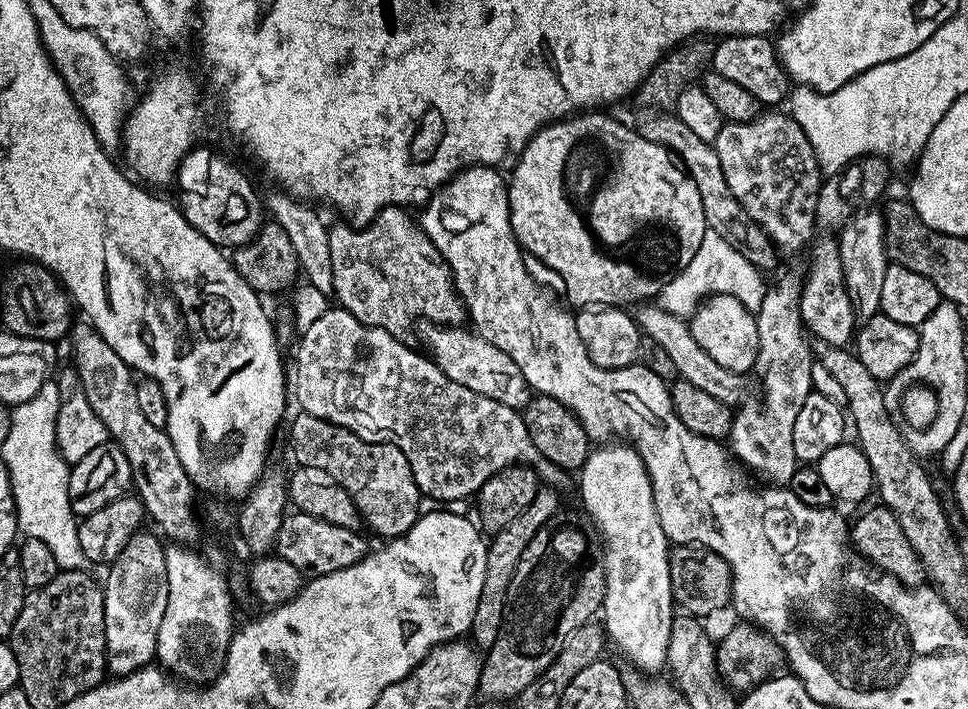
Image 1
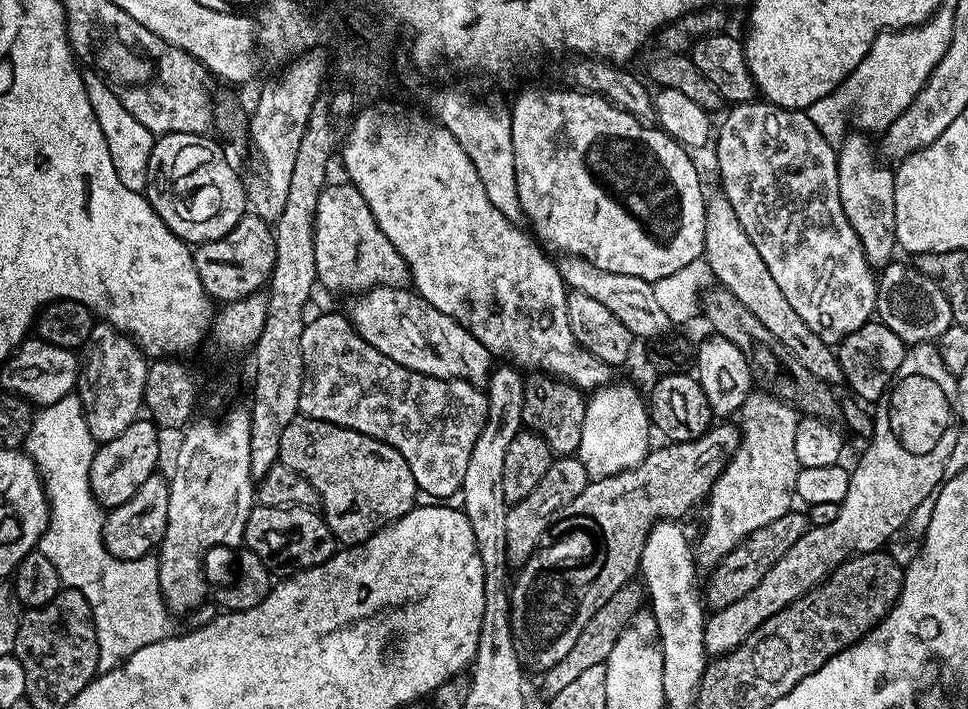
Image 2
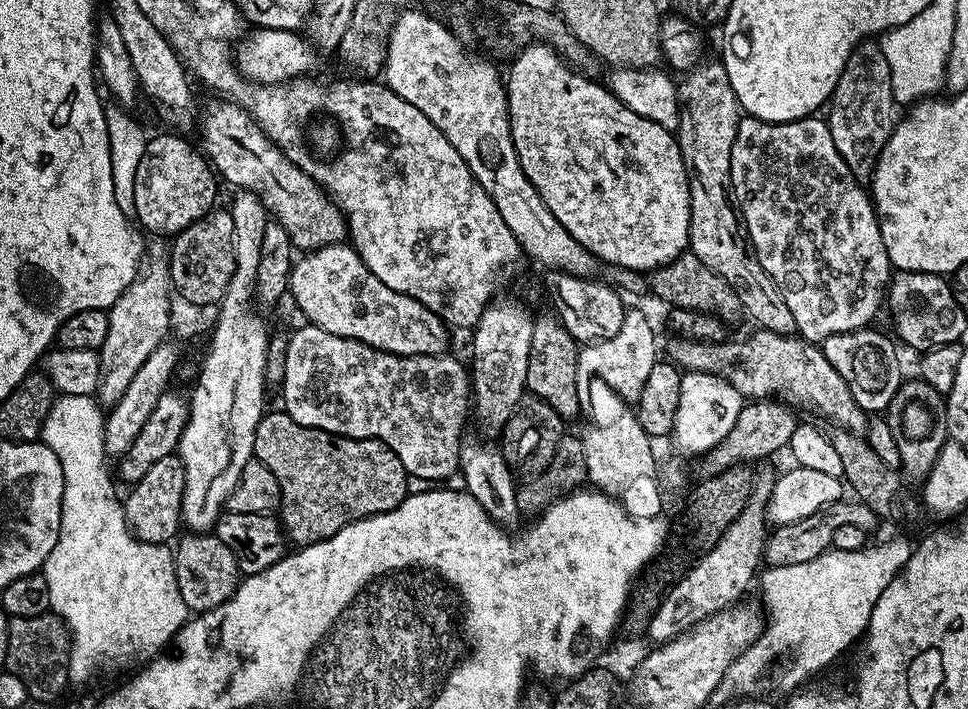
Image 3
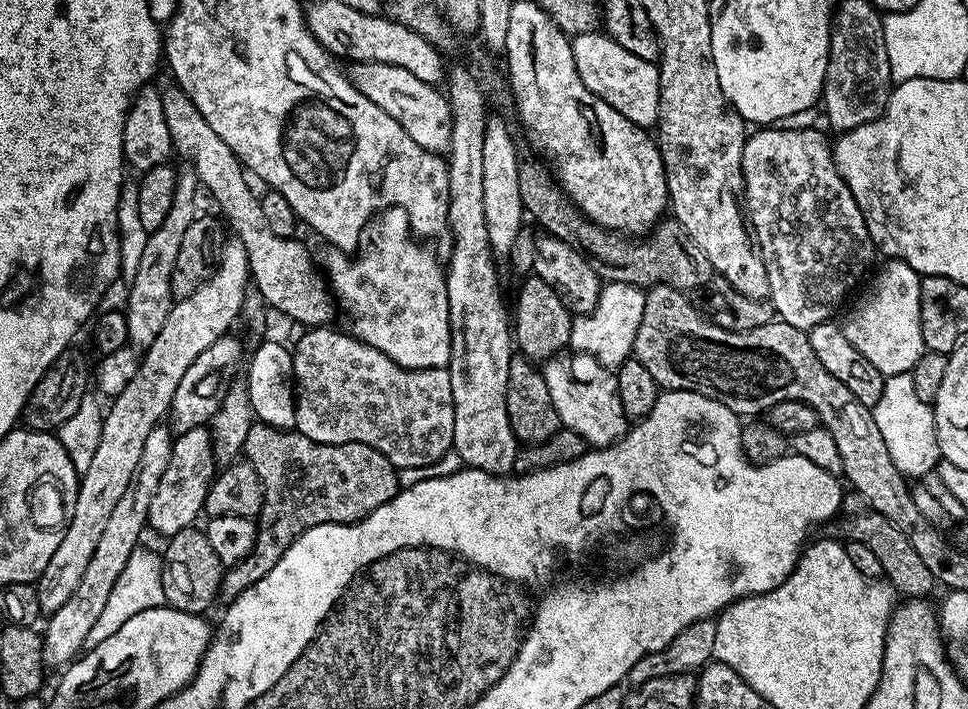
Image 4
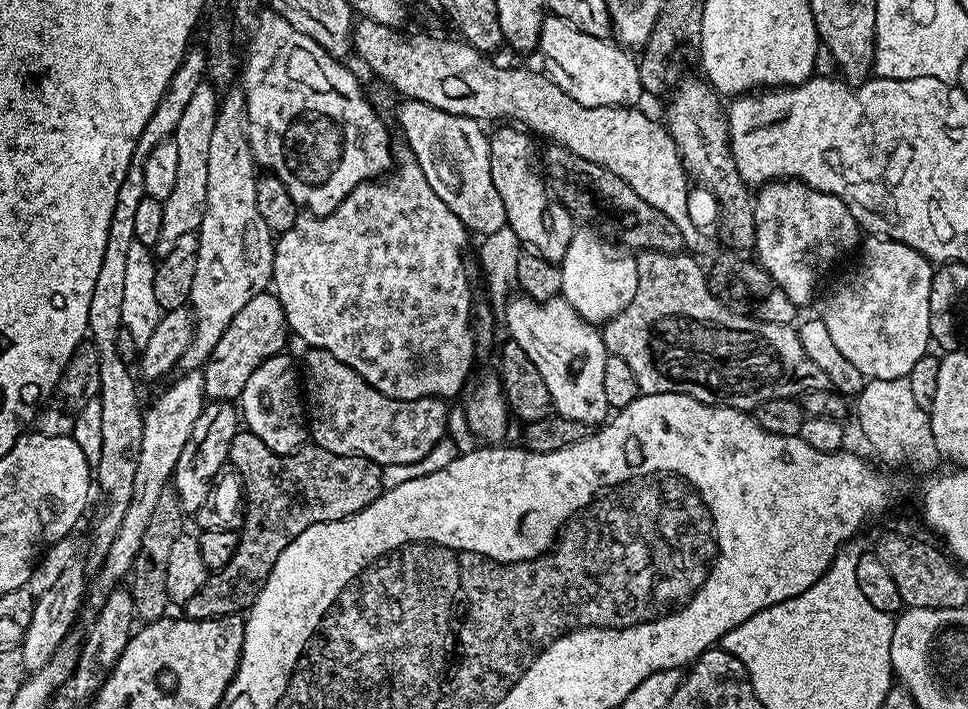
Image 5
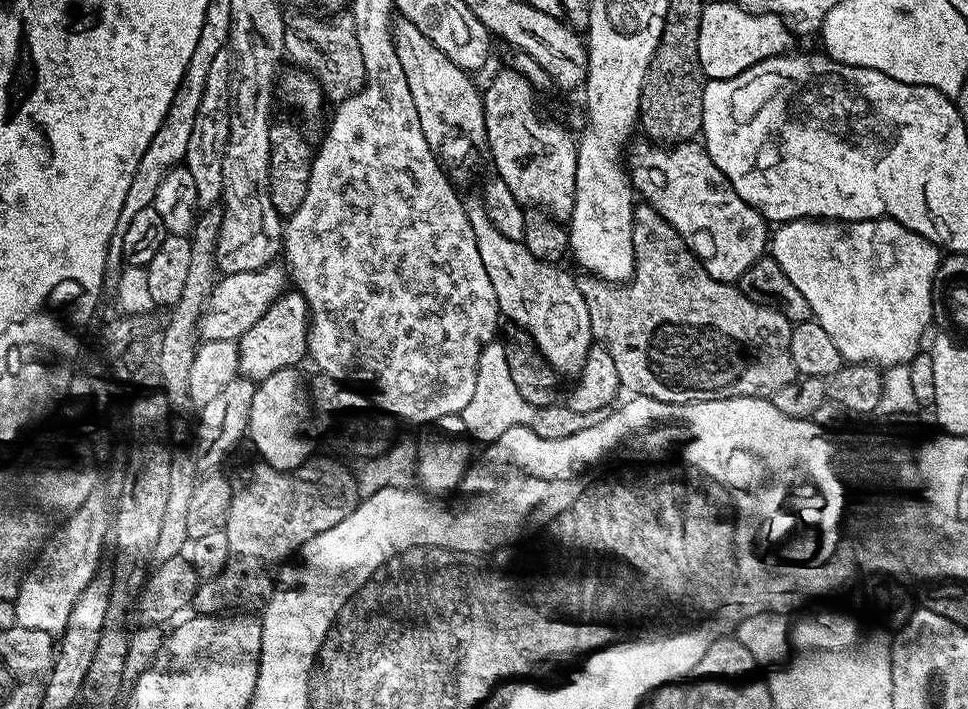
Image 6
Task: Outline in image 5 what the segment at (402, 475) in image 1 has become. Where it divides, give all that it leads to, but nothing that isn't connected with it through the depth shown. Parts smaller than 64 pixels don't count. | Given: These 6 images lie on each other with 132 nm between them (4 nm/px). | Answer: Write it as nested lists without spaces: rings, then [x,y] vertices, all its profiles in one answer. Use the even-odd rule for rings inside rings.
[[[238,430],[234,434],[234,442],[230,442],[228,451],[228,464],[235,468],[244,483],[244,515],[238,528],[238,550],[234,558],[230,558],[230,562],[222,566],[222,570],[209,575],[208,581],[202,586],[202,590],[198,590],[198,594],[194,594],[194,598],[182,605],[183,615],[189,620],[219,620],[247,613],[258,598],[270,570],[274,570],[278,554],[282,554],[282,550],[286,550],[286,546],[290,546],[290,542],[294,542],[294,538],[298,538],[302,530],[315,524],[345,520],[348,516],[358,514],[363,508],[370,506],[370,502],[377,500],[386,488],[381,465],[364,456],[334,454],[314,443],[301,446],[283,456],[270,450],[270,446],[266,446],[266,442],[258,438],[258,434],[247,430]]]

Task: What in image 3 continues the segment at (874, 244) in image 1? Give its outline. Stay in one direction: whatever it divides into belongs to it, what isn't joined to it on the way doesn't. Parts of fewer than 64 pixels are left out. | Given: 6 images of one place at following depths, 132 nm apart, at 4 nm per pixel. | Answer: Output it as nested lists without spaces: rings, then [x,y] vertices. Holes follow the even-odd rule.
[[[861,42],[850,54],[842,74],[832,91],[832,99],[826,105],[826,123],[838,154],[857,178],[871,177],[876,168],[876,159],[886,146],[894,127],[892,115],[898,105],[892,93],[890,62],[882,54],[879,43]]]

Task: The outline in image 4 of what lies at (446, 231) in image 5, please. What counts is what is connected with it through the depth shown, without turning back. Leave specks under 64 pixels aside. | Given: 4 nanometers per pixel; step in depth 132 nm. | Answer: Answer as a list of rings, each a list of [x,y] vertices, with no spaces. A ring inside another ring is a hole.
[[[385,208],[376,213],[364,233],[360,236],[360,246],[355,254],[329,247],[324,256],[324,268],[330,291],[344,307],[346,315],[352,319],[351,335],[357,340],[377,348],[396,364],[409,370],[427,368],[448,368],[453,363],[452,321],[454,315],[448,307],[446,268],[424,244],[412,240],[410,217],[403,208]]]

